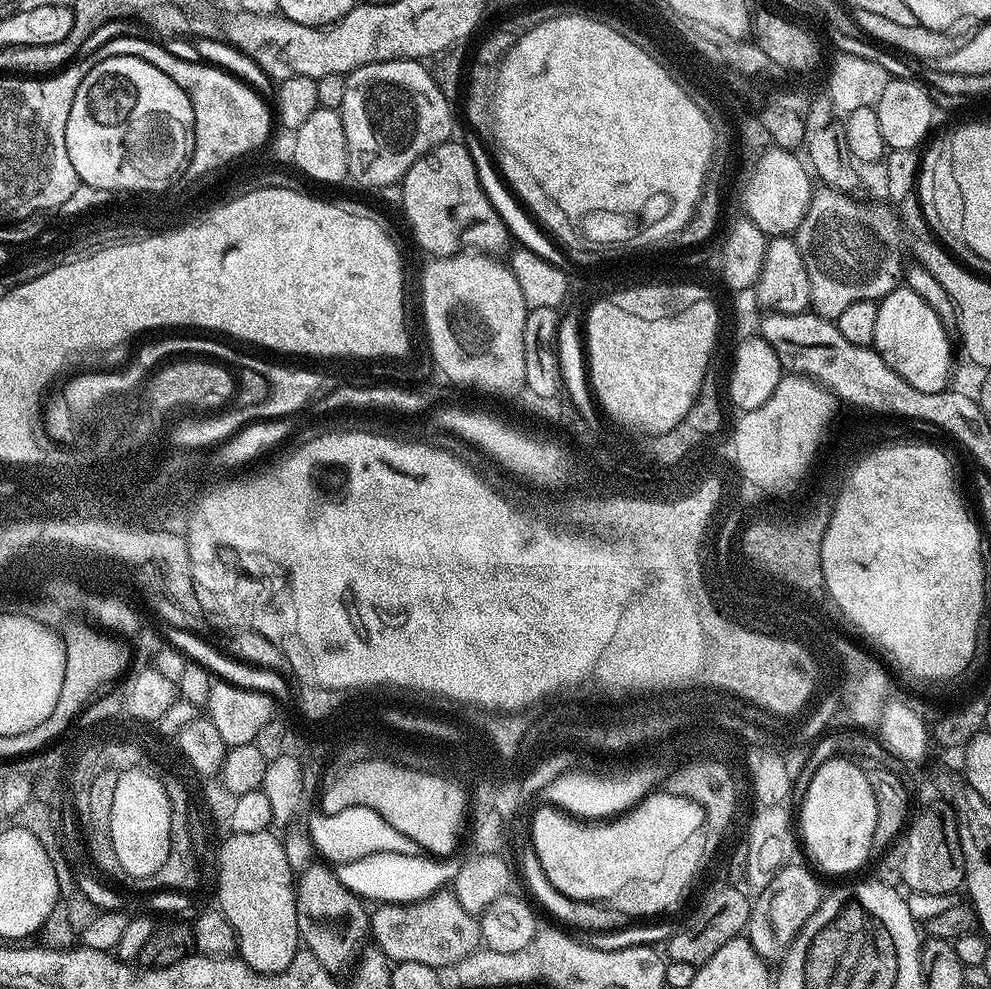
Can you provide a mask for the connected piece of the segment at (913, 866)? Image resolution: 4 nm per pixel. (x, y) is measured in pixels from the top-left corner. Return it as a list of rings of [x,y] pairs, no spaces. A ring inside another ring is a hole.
[[[928,804],[911,817],[906,828],[908,841],[902,844],[905,856],[903,887],[922,894],[955,893],[964,884],[962,842],[956,829],[956,815],[949,804]]]

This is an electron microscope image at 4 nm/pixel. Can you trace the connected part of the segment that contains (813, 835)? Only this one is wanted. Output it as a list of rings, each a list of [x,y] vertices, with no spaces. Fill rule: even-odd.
[[[852,758],[827,760],[818,766],[818,774],[814,774],[802,792],[804,801],[800,804],[800,816],[798,812],[798,832],[803,847],[805,844],[812,855],[811,863],[821,873],[856,872],[867,862],[868,856],[873,855],[874,822],[878,822],[878,806],[868,781],[868,772],[856,764],[859,763]]]

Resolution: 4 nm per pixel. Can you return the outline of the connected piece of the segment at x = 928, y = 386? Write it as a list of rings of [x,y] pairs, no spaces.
[[[907,286],[894,289],[889,296],[879,301],[879,306],[878,322],[874,326],[874,347],[877,354],[902,378],[906,378],[906,382],[910,382],[914,390],[926,390],[926,394],[945,391],[949,387],[948,375],[952,372],[952,344],[944,329],[947,328],[945,321],[940,320],[938,314],[934,314],[934,310],[926,306],[926,302],[922,302],[922,298],[918,298],[918,294],[911,292]]]

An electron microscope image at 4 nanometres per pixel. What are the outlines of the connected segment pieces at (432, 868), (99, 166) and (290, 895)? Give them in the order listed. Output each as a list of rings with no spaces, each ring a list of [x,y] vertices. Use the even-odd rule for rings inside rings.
[[[421,854],[415,860],[400,860],[400,868],[396,868],[396,872],[388,872],[388,868],[384,868],[384,860],[372,860],[366,856],[337,863],[334,871],[350,891],[365,901],[409,904],[411,900],[424,900],[451,885],[460,865],[461,861],[456,858],[437,858],[431,854]],[[384,888],[388,888],[388,892],[384,892]]]
[[[108,60],[108,64],[100,64],[88,80],[82,80],[84,88],[78,88],[80,96],[75,96],[76,108],[70,108],[70,118],[66,118],[66,154],[70,154],[70,162],[74,162],[76,179],[82,182],[90,182],[93,186],[98,186],[102,190],[111,189],[117,194],[130,192],[134,187],[159,188],[176,168],[182,166],[189,156],[191,147],[191,128],[193,127],[194,109],[188,108],[188,100],[184,100],[184,92],[168,80],[168,76],[160,76],[156,68],[148,68],[148,64],[140,64],[140,60]]]
[[[275,831],[258,834],[232,832],[220,848],[220,904],[219,911],[234,926],[239,959],[255,972],[281,972],[294,962],[294,954],[301,951],[298,918],[296,917],[296,885],[290,862],[286,858],[283,839]]]

